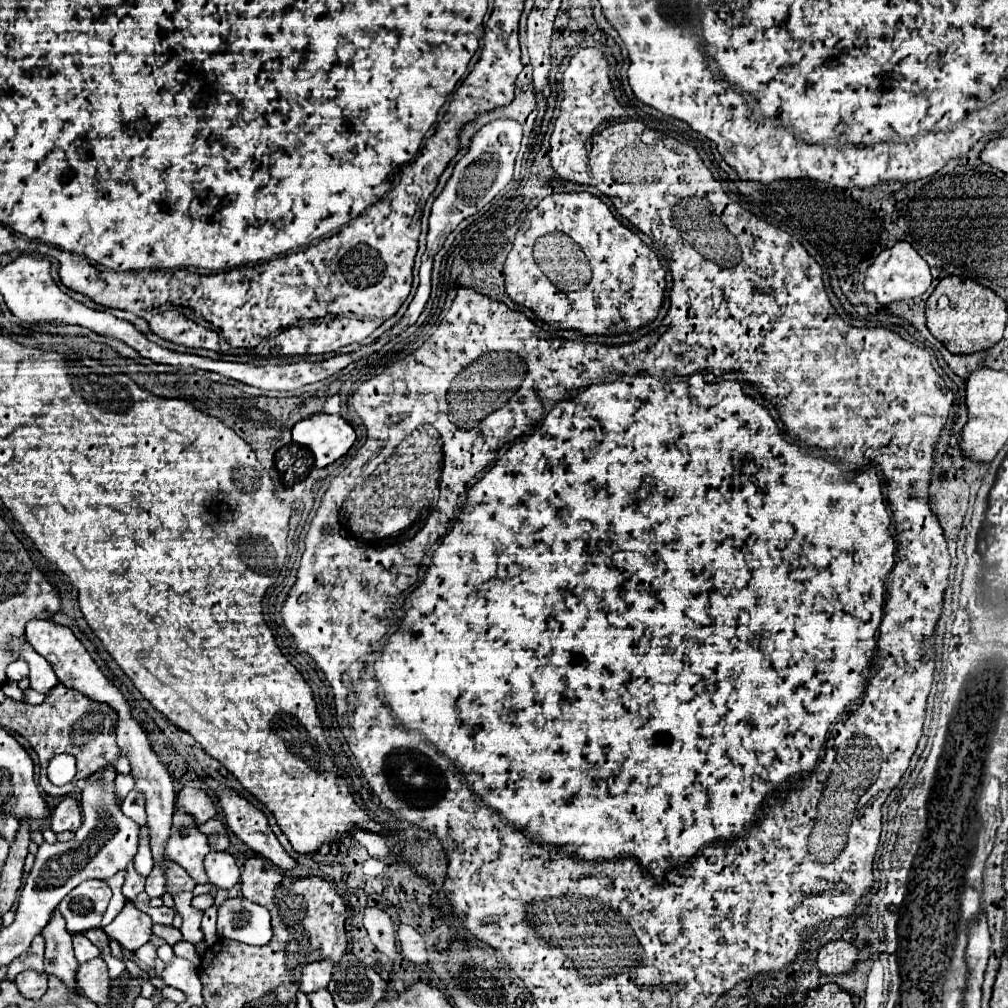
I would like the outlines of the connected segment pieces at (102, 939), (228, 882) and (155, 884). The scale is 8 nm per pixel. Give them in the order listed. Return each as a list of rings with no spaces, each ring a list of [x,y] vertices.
[[[89,929],[89,931],[85,931],[83,935],[85,935],[91,943],[95,943],[99,949],[101,949],[101,947],[103,947],[103,949],[109,947],[109,937],[105,935],[103,929]]]
[[[209,851],[209,855],[205,857],[205,871],[209,883],[219,889],[233,889],[239,881],[239,867],[227,851]]]
[[[155,867],[153,871],[147,877],[147,883],[145,883],[145,893],[149,897],[162,897],[165,893],[165,874],[162,869]]]

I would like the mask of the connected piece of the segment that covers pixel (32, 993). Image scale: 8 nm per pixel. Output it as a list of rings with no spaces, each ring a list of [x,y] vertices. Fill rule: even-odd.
[[[23,971],[17,975],[15,985],[25,999],[41,999],[47,991],[47,975],[37,975],[37,971]]]

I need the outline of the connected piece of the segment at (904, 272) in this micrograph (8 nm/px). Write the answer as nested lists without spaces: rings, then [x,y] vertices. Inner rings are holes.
[[[899,241],[891,249],[881,251],[875,261],[869,265],[865,273],[863,287],[867,293],[873,293],[881,305],[889,305],[899,299],[909,299],[909,297],[919,297],[923,295],[931,285],[931,273],[927,261],[907,243]]]

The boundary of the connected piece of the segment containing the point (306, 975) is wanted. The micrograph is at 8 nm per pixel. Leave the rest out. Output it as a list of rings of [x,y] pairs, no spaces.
[[[331,961],[309,963],[303,969],[303,979],[301,979],[299,989],[305,995],[311,995],[311,993],[315,993],[319,989],[327,989],[327,983],[331,981],[331,973],[333,973],[333,963]]]

